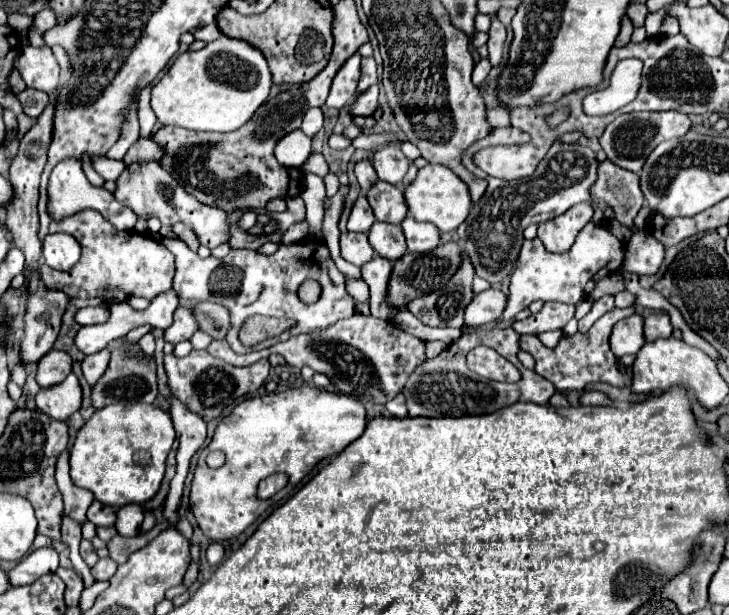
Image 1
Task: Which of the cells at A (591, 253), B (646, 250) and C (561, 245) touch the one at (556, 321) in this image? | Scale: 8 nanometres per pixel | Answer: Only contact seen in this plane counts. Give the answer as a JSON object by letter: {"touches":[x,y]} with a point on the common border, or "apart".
{"A":{"touches":[560,302]},"B":"apart","C":"apart"}

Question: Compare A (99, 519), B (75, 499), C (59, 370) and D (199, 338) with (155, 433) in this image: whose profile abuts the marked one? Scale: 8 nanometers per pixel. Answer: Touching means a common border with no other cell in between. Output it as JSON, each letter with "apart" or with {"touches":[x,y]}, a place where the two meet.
{"A":{"touches":[105,503]},"B":{"touches":[75,483]},"C":"apart","D":"apart"}

